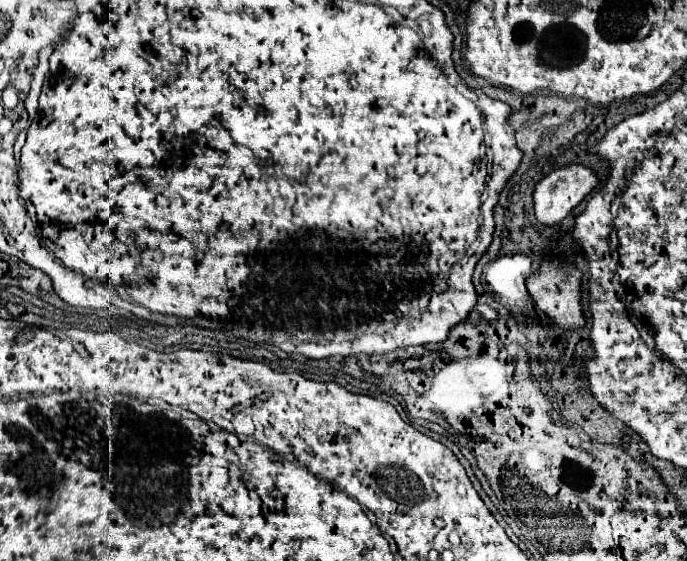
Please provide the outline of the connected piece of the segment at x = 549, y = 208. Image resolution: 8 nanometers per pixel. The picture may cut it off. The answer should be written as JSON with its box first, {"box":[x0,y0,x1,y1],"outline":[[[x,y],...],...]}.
{"box":[534,165,598,225],"outline":[[[584,165],[552,171],[534,187],[534,215],[542,225],[558,225],[594,187],[598,179]]]}

